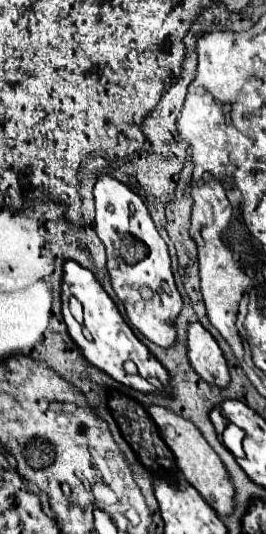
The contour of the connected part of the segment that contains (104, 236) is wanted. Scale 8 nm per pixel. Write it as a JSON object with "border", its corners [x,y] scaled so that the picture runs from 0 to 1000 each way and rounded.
{"border":[[[414,328],[368,331],[353,350],[353,373],[361,373],[361,436],[398,463],[421,537],[474,579],[489,609],[602,650],[654,646],[662,639],[654,601],[684,579],[684,556],[654,534],[632,463],[602,444],[541,373],[481,346]]]}

